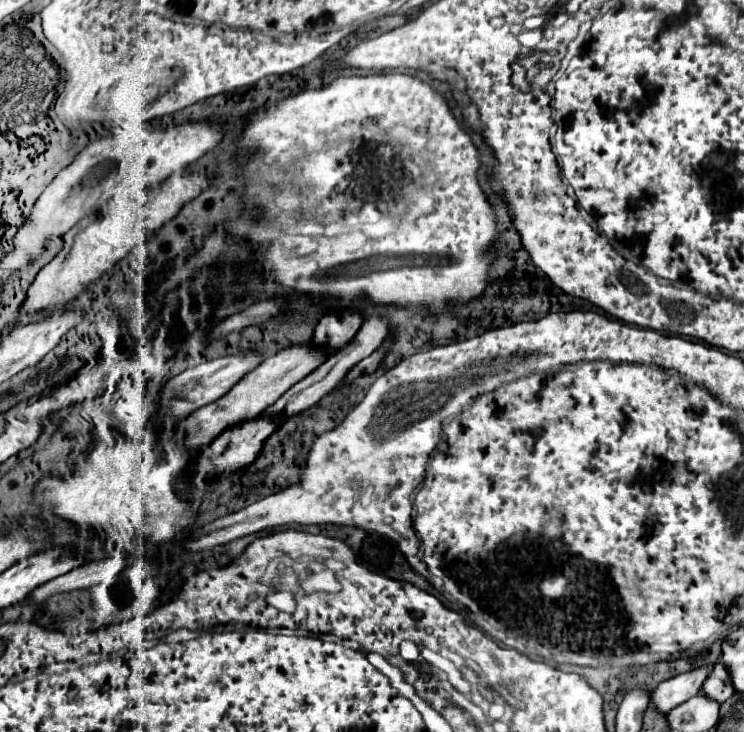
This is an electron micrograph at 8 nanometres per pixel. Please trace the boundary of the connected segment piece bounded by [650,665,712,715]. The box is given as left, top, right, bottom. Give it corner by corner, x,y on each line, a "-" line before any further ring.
702,665
698,669
692,669
688,673
676,675
668,681
662,681
652,693
650,693
650,707
654,707
654,711
666,715
668,711
672,711
676,705
688,701
690,697
698,695
702,689
704,679
708,677
712,665

